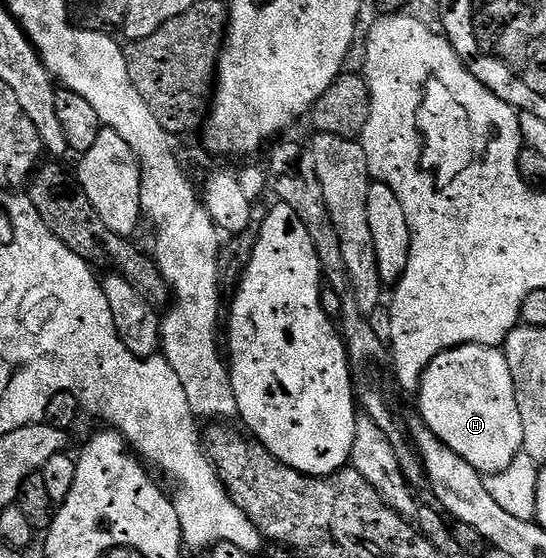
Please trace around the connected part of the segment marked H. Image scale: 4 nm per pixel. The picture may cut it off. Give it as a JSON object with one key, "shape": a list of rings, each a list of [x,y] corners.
{"shape":[[[470,343],[464,347],[442,351],[440,355],[433,357],[433,361],[425,369],[417,398],[420,411],[418,414],[423,424],[441,442],[449,445],[449,449],[453,449],[457,457],[469,461],[469,465],[473,465],[473,469],[477,469],[480,475],[499,475],[505,469],[509,469],[509,465],[513,465],[515,458],[523,451],[523,426],[513,385],[513,373],[509,369],[507,356],[499,347],[482,347]]]}

